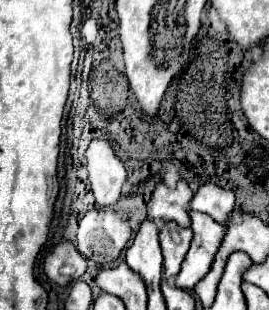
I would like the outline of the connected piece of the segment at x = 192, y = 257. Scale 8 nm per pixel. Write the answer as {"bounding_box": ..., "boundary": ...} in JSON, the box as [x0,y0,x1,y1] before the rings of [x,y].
{"bounding_box":[175,211,223,291],"boundary":[[[189,211],[193,239],[191,247],[185,255],[185,261],[181,265],[181,271],[175,279],[175,287],[191,291],[203,275],[207,275],[211,267],[211,259],[215,257],[215,251],[219,249],[219,243],[223,239],[223,225],[215,223],[209,215],[199,215],[195,211]]]}

